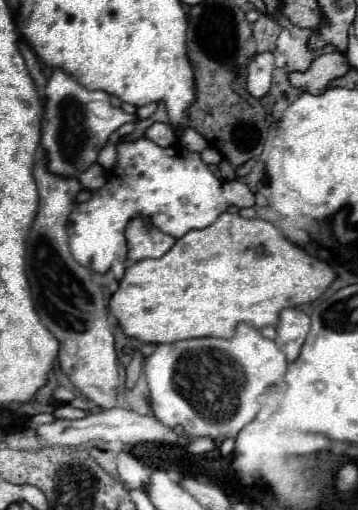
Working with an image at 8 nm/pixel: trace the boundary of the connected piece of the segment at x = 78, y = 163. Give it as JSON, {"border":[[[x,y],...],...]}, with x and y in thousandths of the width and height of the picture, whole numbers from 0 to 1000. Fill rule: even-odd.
{"border":[[[151,135],[128,167],[128,249],[117,253],[112,288],[134,300],[134,331],[173,347],[218,347],[246,324],[268,316],[274,296],[296,280],[302,265],[346,241],[380,241],[380,225],[358,225],[341,214],[307,206],[307,186],[291,178],[246,178],[173,135]],[[285,198],[285,218],[246,218],[246,202]]]}

